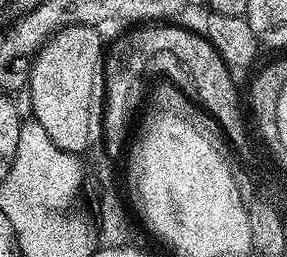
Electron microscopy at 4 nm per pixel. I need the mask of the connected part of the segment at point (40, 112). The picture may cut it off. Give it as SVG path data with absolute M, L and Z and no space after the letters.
M70 25L59 29L43 44L43 48L35 54L31 63L31 80L29 94L31 93L31 109L34 120L45 127L49 139L57 143L65 151L76 155L91 145L91 104L97 101L97 86L103 79L103 59L105 56L105 41L99 38L100 30L94 25Z

